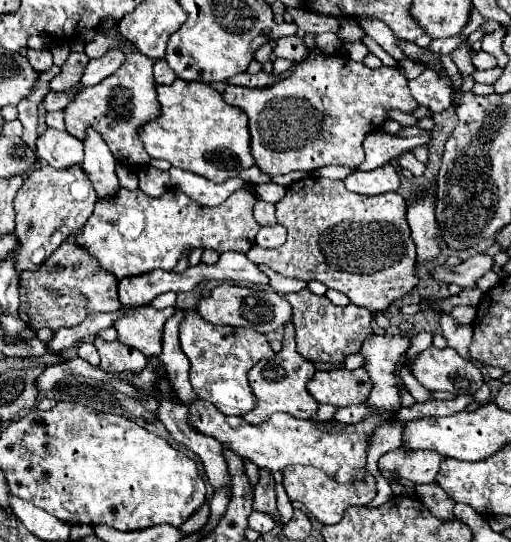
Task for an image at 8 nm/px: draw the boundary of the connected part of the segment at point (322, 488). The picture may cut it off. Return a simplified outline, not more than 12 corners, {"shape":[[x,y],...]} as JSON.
{"shape":[[304,465],[284,467],[282,485],[324,525],[368,505],[376,480],[336,483]]}

